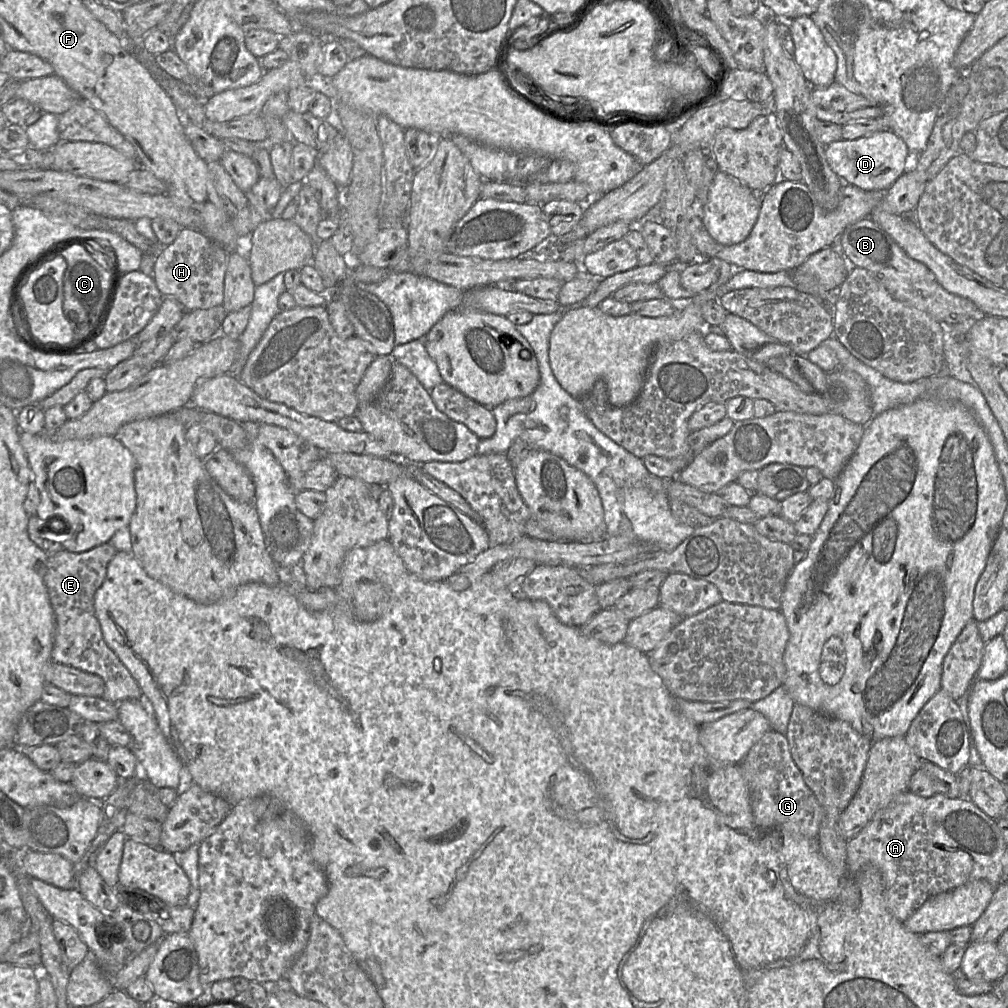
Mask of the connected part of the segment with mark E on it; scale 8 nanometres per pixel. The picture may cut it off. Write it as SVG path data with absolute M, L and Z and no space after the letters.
M107 542L80 553L64 549L50 554L44 582L55 615L51 660L101 677L105 683L102 698L118 704L126 699L140 699L142 691L116 653L106 644L95 615L94 595L102 585L108 563L116 552Z

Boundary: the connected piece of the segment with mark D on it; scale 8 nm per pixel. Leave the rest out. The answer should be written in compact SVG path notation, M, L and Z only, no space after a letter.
M889 129L876 131L858 139L832 142L826 146L825 155L830 168L844 184L865 191L886 192L911 163L907 145Z

